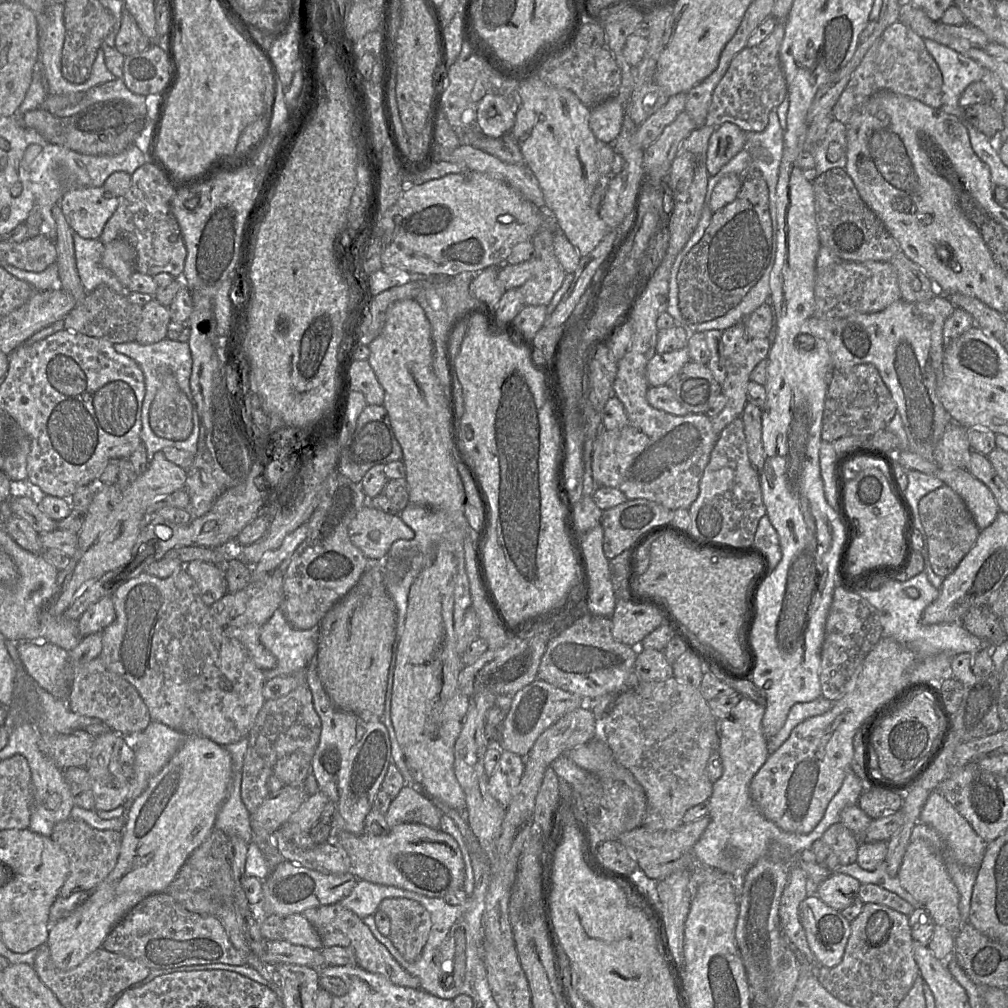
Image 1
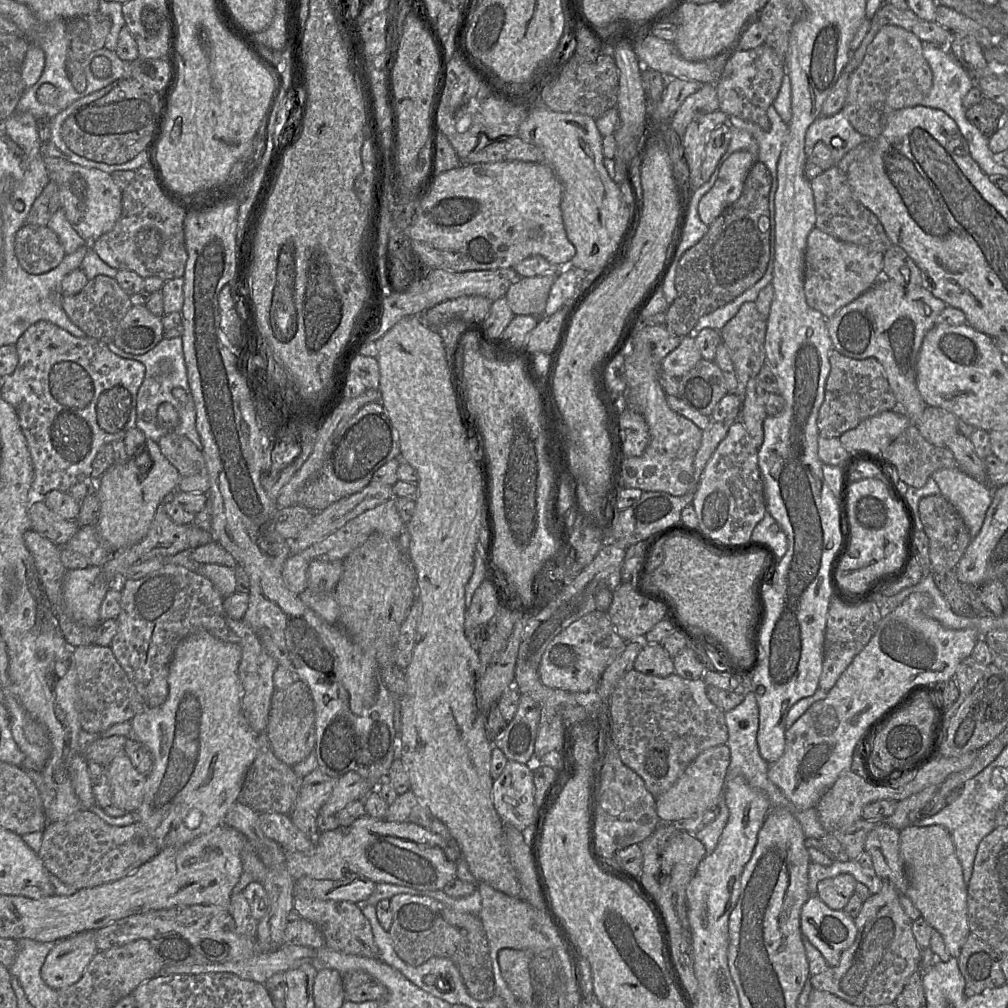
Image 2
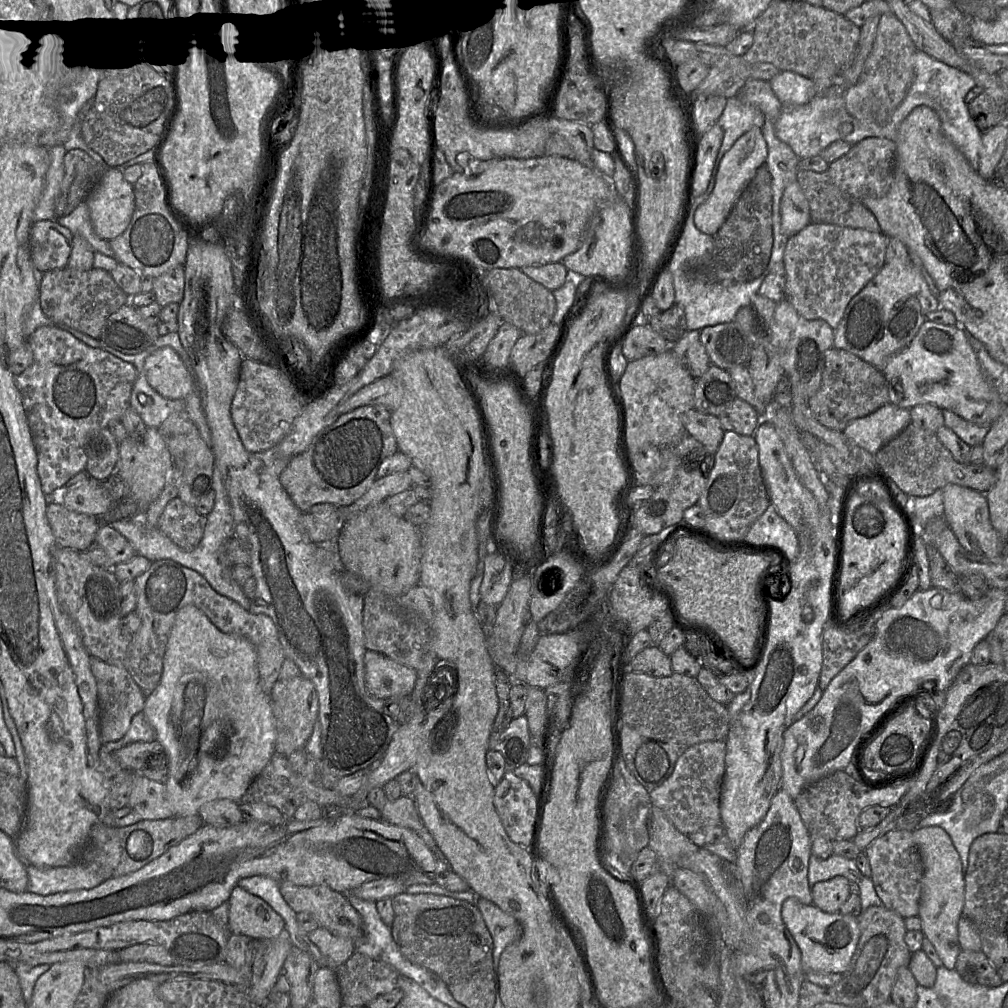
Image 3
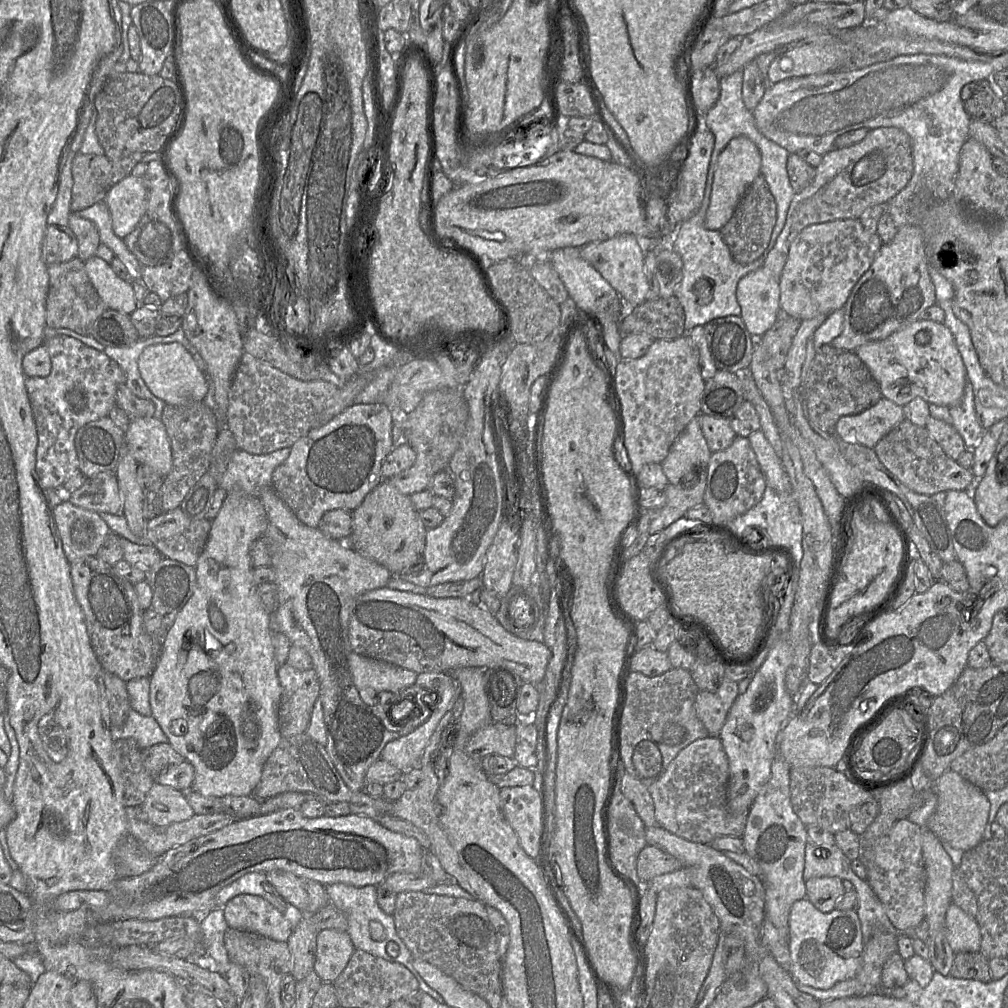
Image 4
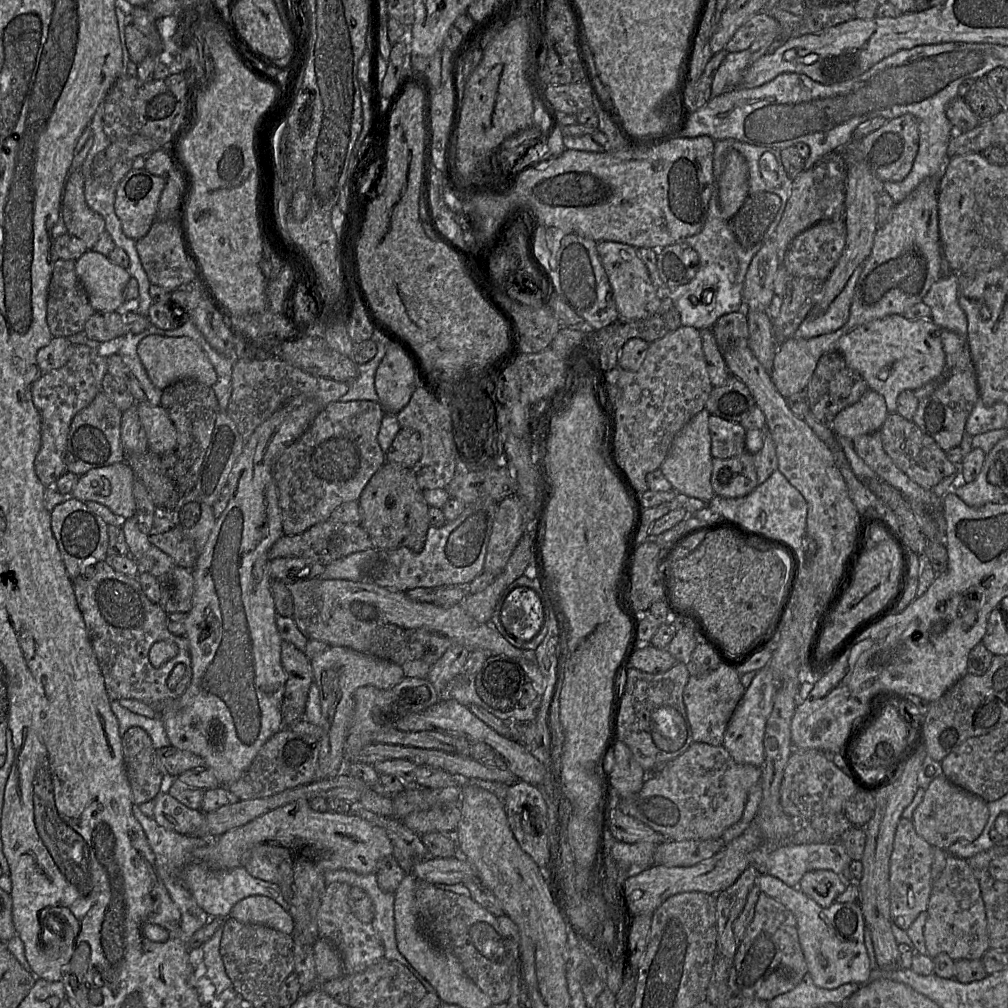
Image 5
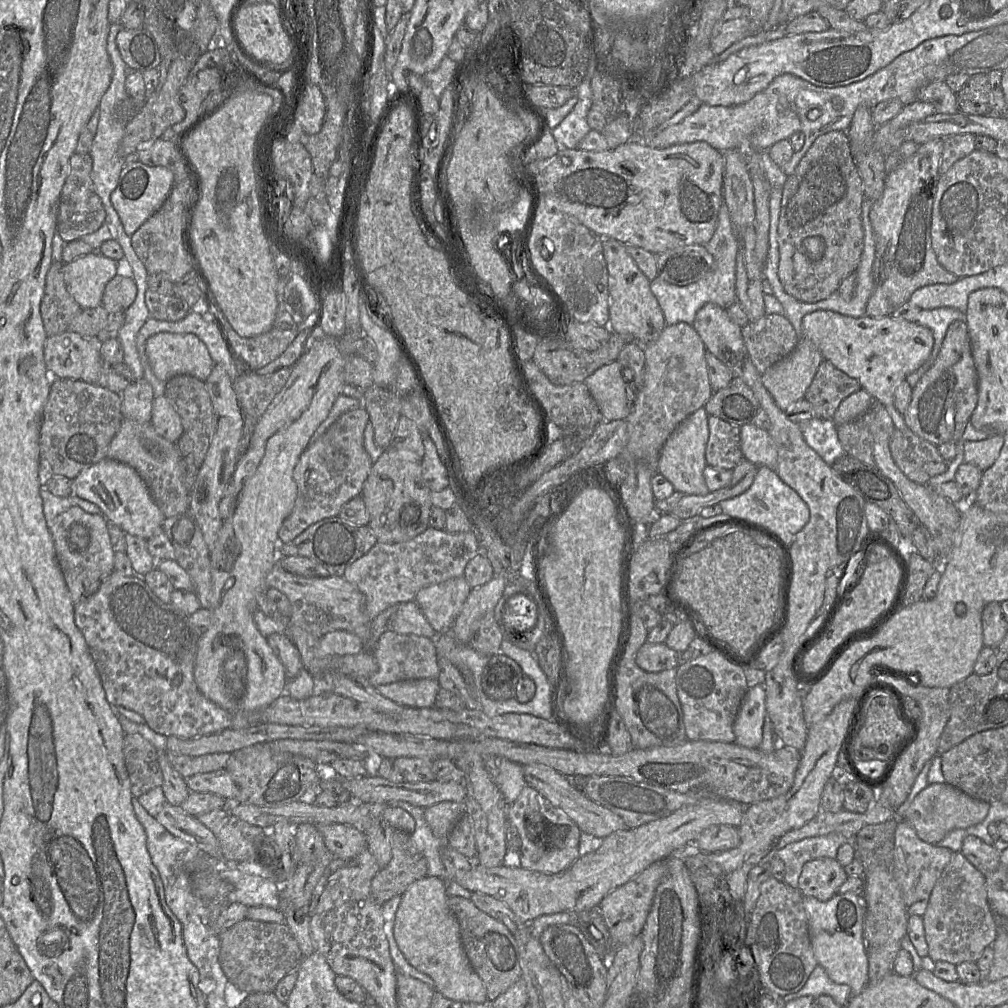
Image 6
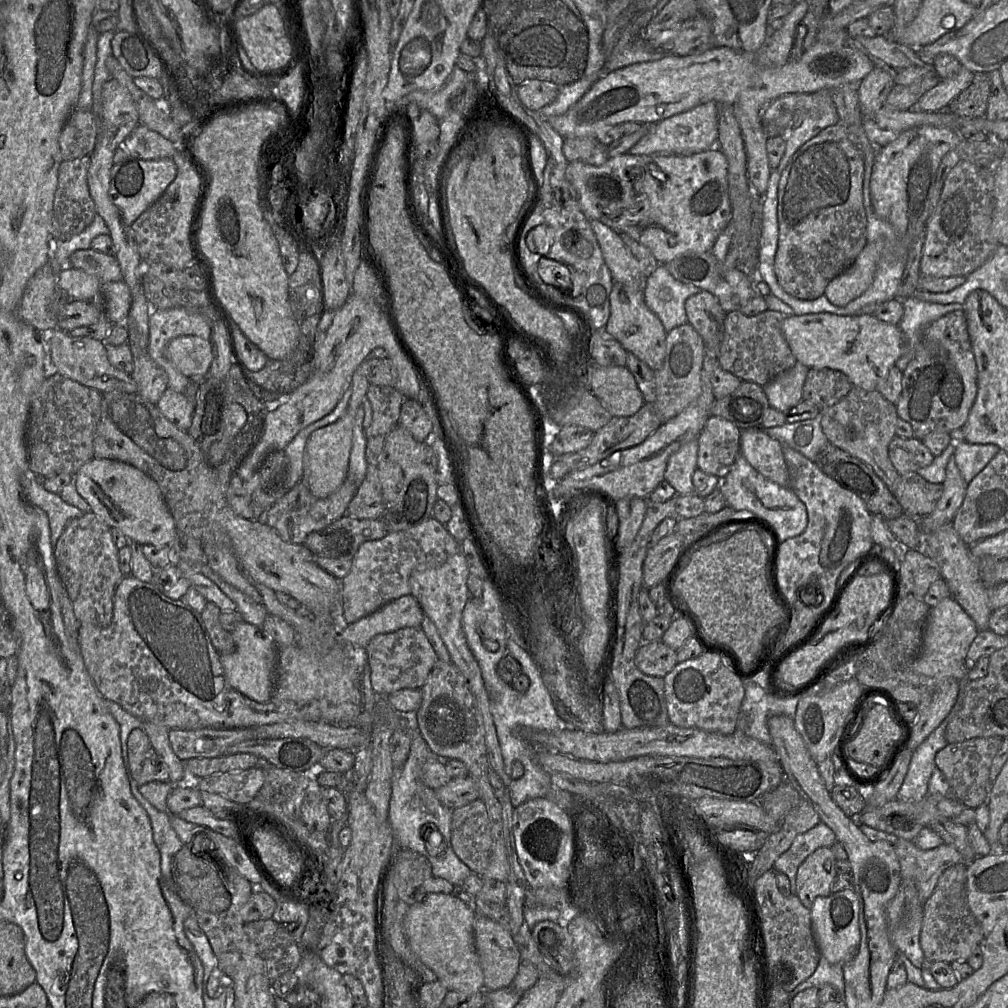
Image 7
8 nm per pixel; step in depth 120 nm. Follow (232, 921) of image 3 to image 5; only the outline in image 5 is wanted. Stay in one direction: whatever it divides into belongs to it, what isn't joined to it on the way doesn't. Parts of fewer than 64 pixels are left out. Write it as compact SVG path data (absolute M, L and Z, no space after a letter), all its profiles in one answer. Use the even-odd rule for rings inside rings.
M262 895L248 896L236 903L229 917L242 923L261 924L285 934L292 935L294 920L273 899Z

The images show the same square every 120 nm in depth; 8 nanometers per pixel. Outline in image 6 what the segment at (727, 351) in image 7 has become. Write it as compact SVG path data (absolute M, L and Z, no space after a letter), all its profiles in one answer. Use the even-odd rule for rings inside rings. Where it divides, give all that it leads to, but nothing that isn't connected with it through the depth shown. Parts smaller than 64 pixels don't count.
M766 314L750 322L741 328L741 333L750 358L761 375L789 355L799 341L790 321L779 314Z

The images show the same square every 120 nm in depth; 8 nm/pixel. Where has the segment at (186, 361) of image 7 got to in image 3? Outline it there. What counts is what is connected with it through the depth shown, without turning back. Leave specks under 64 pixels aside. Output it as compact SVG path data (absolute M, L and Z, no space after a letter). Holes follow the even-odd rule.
M170 346L149 355L144 370L149 385L164 398L184 399L195 389L193 375Z

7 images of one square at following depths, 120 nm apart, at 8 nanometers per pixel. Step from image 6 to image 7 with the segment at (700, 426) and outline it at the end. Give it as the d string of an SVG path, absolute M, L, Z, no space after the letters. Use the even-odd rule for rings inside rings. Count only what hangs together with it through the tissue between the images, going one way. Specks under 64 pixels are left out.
M692 439L668 460L664 479L676 490L677 495L695 494L692 476L697 467L698 439Z

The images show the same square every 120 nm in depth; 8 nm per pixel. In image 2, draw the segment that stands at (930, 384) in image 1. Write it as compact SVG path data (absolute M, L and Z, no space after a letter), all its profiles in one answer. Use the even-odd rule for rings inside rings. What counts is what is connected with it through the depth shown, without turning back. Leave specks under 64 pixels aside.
M881 277L868 290L844 306L835 315L827 319L827 329L832 347L841 354L854 358L875 358L883 367L892 392L900 408L915 425L927 407L917 388L917 360L921 344L926 333L936 324L937 316L947 304L936 298L926 286L902 286L888 278Z

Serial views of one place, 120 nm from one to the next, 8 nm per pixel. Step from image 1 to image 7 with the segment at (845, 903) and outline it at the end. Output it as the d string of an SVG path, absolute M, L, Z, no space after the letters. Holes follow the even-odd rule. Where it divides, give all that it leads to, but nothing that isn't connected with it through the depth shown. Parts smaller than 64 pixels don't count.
M821 847L809 855L799 866L796 875L796 895L811 909L818 896L831 894L831 885L838 876L833 847Z

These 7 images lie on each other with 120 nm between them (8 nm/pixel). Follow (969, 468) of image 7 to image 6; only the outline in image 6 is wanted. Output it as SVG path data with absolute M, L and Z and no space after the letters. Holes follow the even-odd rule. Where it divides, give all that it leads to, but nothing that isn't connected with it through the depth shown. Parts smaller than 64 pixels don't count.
M1002 434L979 441L964 441L964 463L973 464L984 472L996 461L1003 444Z

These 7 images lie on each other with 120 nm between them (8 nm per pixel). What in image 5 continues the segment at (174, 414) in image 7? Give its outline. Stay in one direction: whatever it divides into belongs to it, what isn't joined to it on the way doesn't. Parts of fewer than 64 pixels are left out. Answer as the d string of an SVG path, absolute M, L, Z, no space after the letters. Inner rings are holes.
M146 399L137 403L137 412L146 434L148 449L160 456L175 451L177 432L166 410L161 405L152 405Z

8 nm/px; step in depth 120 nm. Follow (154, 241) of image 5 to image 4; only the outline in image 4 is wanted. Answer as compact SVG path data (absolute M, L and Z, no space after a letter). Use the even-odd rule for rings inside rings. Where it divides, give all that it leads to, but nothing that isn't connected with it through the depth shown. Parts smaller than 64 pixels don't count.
M182 249L174 257L158 266L142 266L142 278L145 286L164 302L182 293L187 293L193 273L193 265Z

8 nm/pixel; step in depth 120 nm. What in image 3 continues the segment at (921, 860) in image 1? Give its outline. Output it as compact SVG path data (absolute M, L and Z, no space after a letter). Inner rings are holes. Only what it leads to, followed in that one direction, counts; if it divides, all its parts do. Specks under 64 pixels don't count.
M926 826L912 831L919 850L924 873L921 881L919 914L922 932L934 946L943 966L952 970L961 951L958 922L965 903L965 871L949 834L939 826Z

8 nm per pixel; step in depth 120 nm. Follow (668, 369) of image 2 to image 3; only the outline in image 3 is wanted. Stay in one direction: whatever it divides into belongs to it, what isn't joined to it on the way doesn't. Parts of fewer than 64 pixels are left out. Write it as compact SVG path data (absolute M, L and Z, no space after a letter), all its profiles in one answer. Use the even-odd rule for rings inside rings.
M687 331L678 342L671 344L671 350L675 357L694 378L701 377L711 365L700 339L700 331Z

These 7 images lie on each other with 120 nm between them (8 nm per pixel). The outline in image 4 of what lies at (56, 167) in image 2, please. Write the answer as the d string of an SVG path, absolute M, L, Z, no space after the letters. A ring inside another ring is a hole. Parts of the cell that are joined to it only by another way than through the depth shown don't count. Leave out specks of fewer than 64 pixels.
M126 176L110 188L103 201L109 209L114 233L123 239L146 211L148 193L142 177Z

